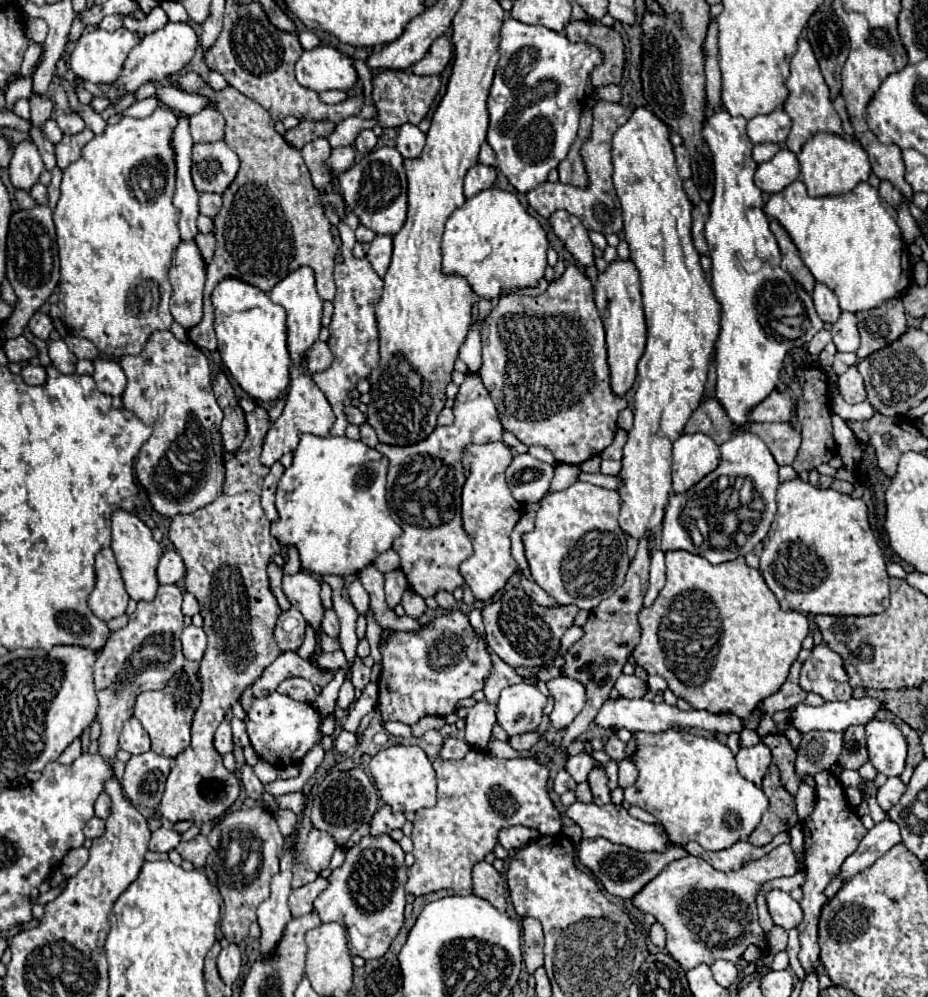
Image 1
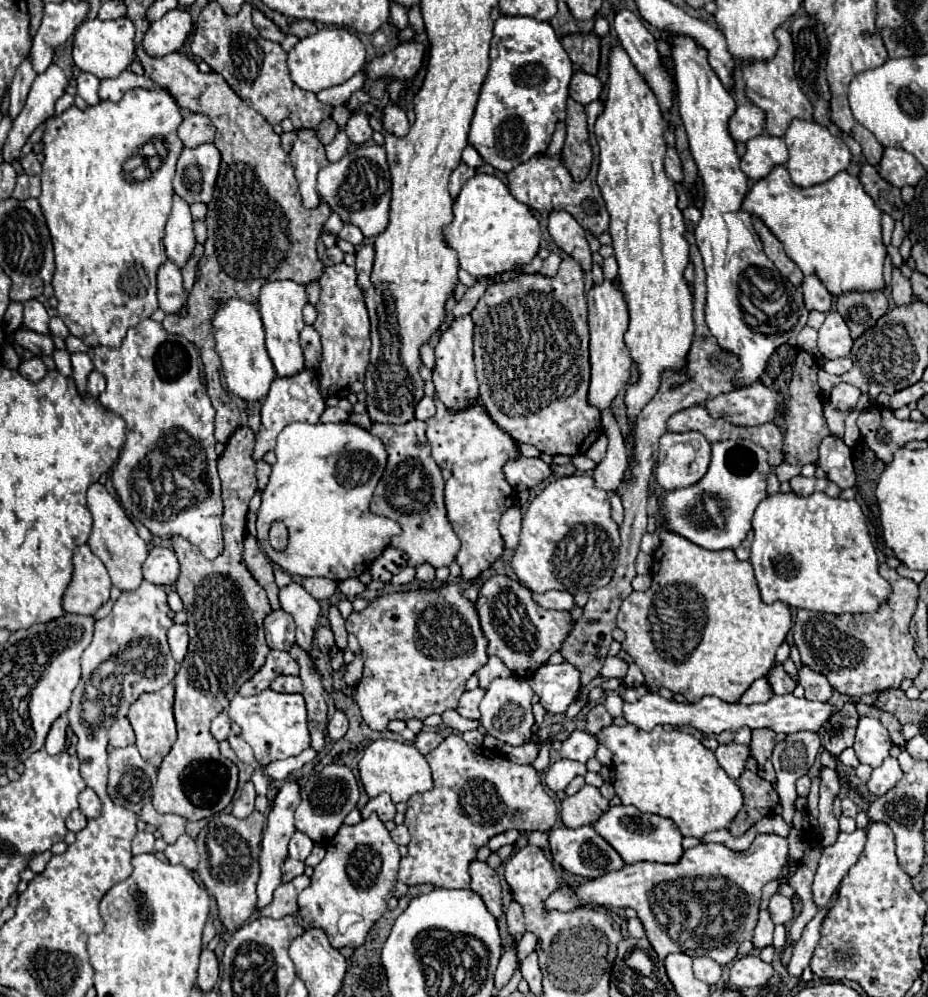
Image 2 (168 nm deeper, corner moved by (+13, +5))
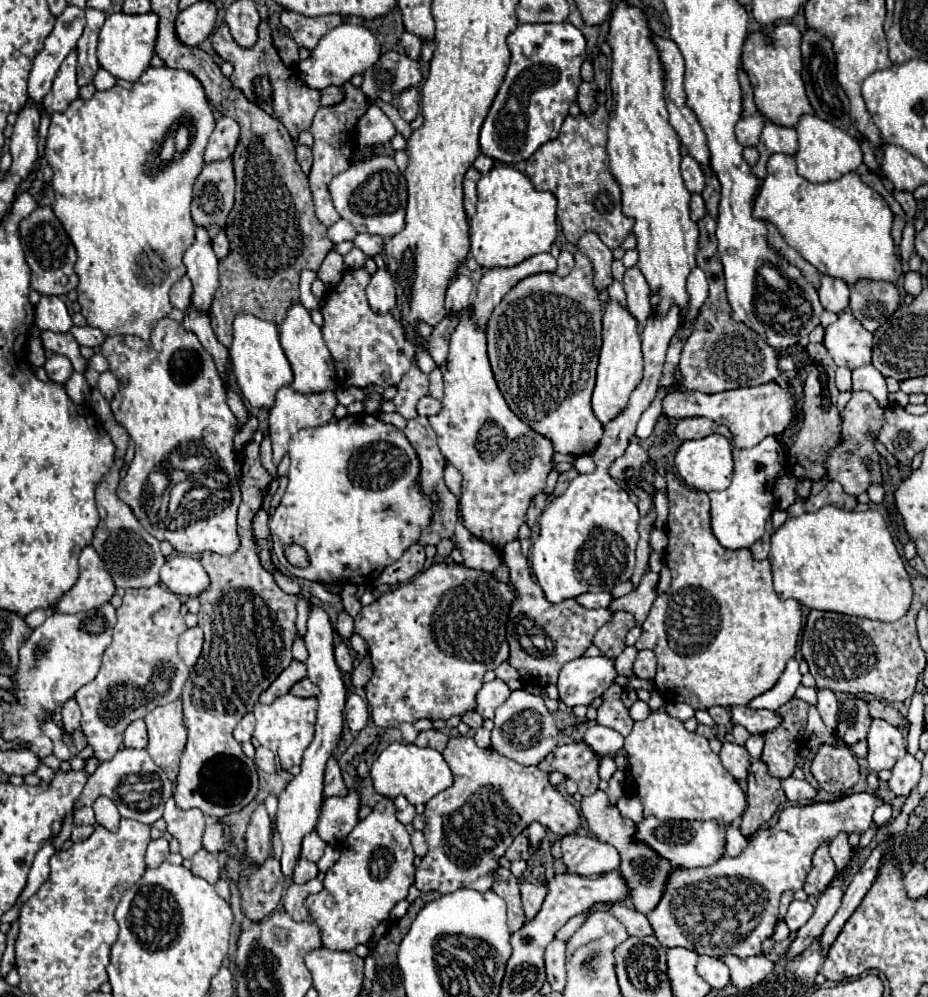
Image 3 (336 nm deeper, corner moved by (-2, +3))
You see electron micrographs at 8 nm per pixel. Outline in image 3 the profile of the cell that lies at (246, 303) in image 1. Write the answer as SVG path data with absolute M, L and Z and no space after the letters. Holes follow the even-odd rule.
M238 315L234 321L234 341L230 347L232 371L236 375L238 387L244 399L252 407L270 409L274 405L276 391L284 385L290 385L294 379L290 361L284 355L284 349L278 341L278 325L270 321L262 321L254 315Z

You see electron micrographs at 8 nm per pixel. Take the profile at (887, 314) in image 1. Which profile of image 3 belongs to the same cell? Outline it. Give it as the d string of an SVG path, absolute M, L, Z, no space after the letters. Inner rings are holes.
M860 279L852 287L850 307L856 319L868 329L876 331L898 309L900 293L890 281Z

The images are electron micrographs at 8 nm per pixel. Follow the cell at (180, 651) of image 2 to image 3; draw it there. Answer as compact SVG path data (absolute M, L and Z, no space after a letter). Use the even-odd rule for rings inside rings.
M192 627L192 629L186 629L180 639L178 639L178 653L182 657L182 661L192 667L200 653L202 653L202 643L204 643L204 635L202 635L202 629L200 627Z

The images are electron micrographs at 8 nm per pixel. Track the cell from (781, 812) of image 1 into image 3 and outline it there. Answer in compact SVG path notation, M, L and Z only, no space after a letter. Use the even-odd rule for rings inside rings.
M754 759L752 767L748 771L748 807L742 815L740 831L742 835L750 837L754 835L764 823L772 819L776 809L786 803L784 789L780 785L780 779L772 777L768 773L768 767L764 761Z

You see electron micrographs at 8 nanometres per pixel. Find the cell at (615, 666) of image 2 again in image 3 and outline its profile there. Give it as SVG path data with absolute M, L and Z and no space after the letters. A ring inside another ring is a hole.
M650 649L638 651L636 663L634 663L634 673L640 679L648 679L648 681L654 679L654 675L656 675L656 655L654 655L654 651L650 651Z

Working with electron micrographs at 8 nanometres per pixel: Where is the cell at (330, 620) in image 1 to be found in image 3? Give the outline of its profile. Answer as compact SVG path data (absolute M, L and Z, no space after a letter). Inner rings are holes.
M340 643L340 645L334 649L334 653L336 653L336 663L338 663L338 667L340 667L344 673L352 671L352 667L354 667L354 655L352 655L350 647L348 647L346 643Z

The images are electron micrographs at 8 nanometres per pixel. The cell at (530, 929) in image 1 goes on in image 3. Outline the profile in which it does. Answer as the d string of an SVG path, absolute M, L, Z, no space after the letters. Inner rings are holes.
M522 881L520 883L520 893L522 893L522 905L524 905L524 913L526 919L530 921L542 907L544 897L546 897L546 887L542 883L530 883L530 881Z

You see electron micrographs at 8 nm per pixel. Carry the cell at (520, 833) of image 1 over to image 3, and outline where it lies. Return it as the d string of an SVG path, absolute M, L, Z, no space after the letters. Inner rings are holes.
M520 833L514 843L508 847L506 851L506 859L508 861L516 861L516 859L528 859L530 853L528 853L528 837L524 833Z

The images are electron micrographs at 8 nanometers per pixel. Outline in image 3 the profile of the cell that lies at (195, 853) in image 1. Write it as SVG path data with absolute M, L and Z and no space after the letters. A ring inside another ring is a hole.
M200 849L194 857L192 857L192 873L206 879L210 885L216 885L218 877L220 877L220 867L214 855L208 855L208 851Z

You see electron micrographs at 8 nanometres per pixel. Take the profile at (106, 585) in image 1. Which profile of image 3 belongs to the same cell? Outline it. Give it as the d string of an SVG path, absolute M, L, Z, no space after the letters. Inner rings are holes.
M92 545L82 549L78 565L80 565L80 577L76 585L70 591L66 591L58 599L58 603L52 605L52 611L56 613L90 611L102 607L102 603L110 601L110 597L116 593L112 577L108 575L108 571L104 571L104 565Z

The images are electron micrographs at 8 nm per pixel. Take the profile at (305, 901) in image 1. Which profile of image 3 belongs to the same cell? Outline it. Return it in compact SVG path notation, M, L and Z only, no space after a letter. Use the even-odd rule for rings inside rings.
M312 879L312 881L302 883L302 885L292 883L282 897L282 903L284 903L284 909L288 911L288 915L294 921L306 921L310 915L310 911L306 907L306 897L312 893L318 893L320 889L322 889L322 883L318 879Z

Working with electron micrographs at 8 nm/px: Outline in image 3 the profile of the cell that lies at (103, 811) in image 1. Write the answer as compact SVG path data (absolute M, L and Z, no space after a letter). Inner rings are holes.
M100 797L96 799L96 803L92 805L94 813L96 813L96 823L106 827L108 831L116 831L118 823L120 823L120 813L116 809L116 805L108 799L108 797Z

